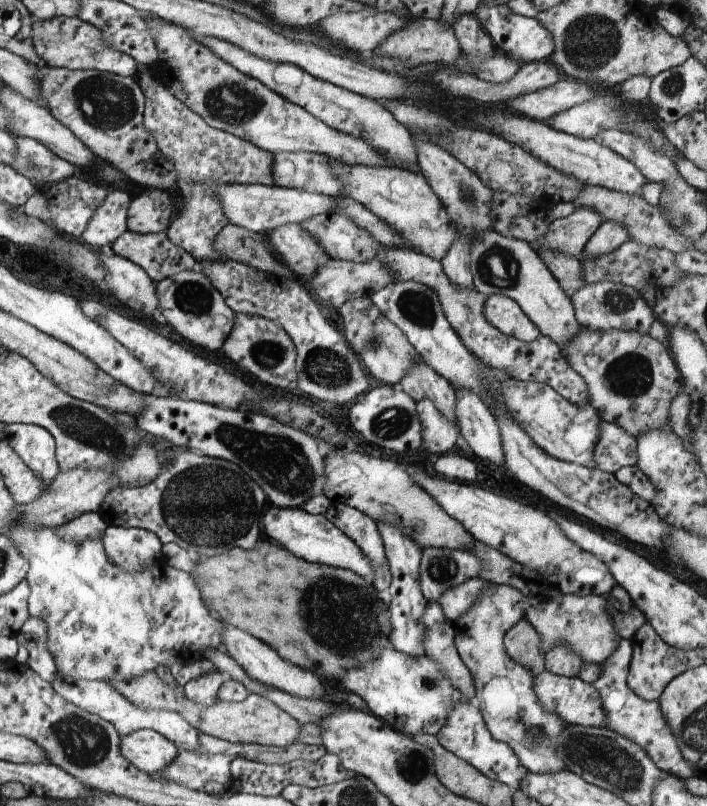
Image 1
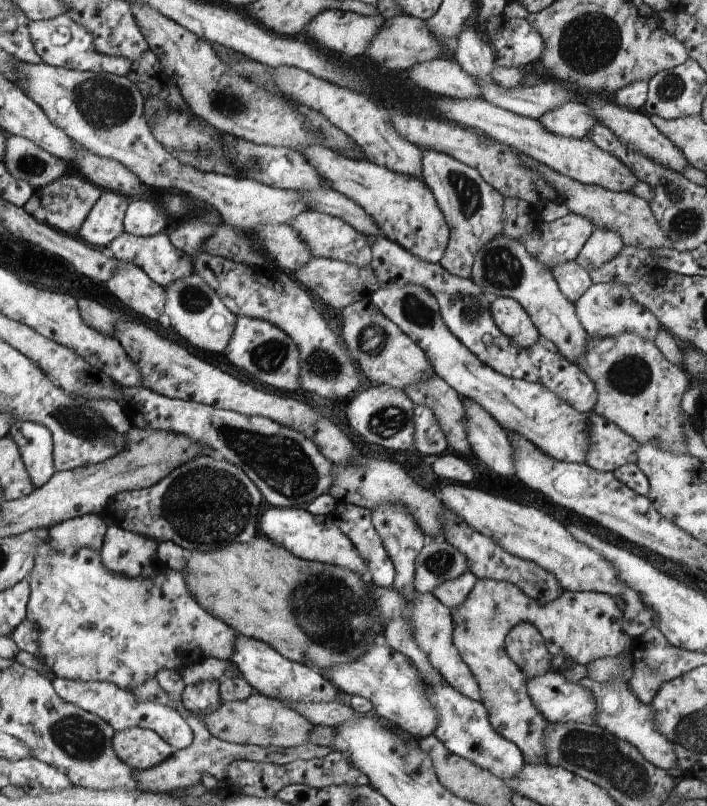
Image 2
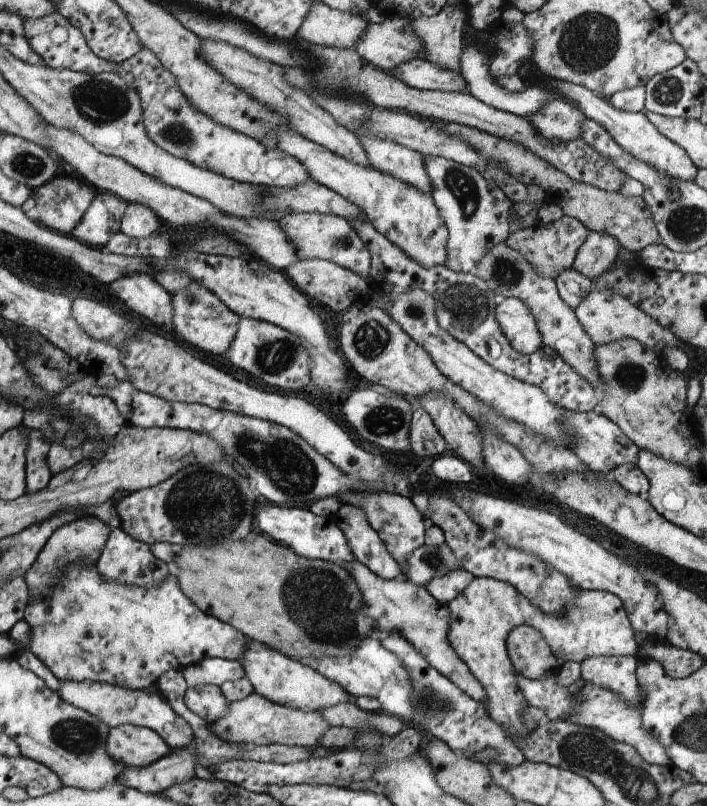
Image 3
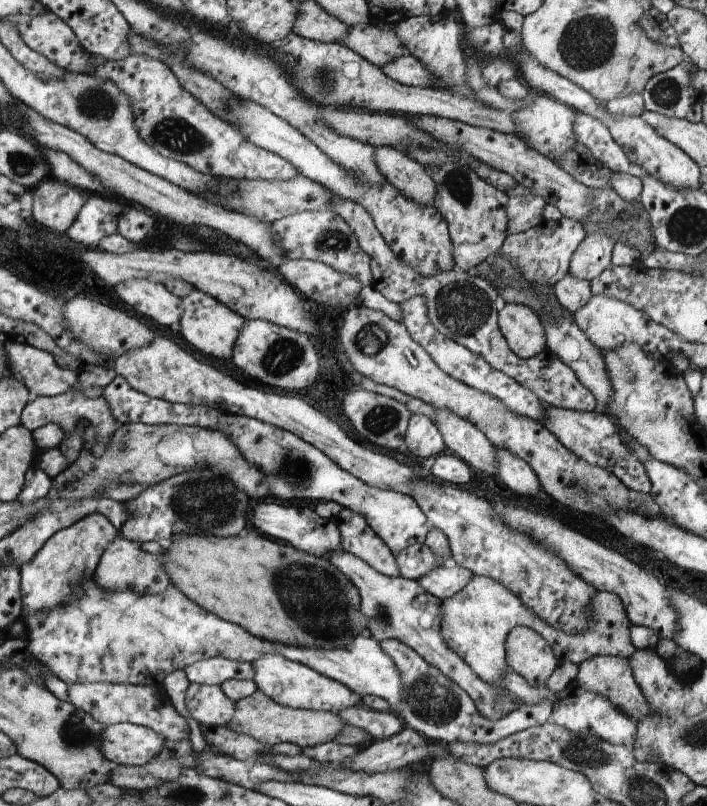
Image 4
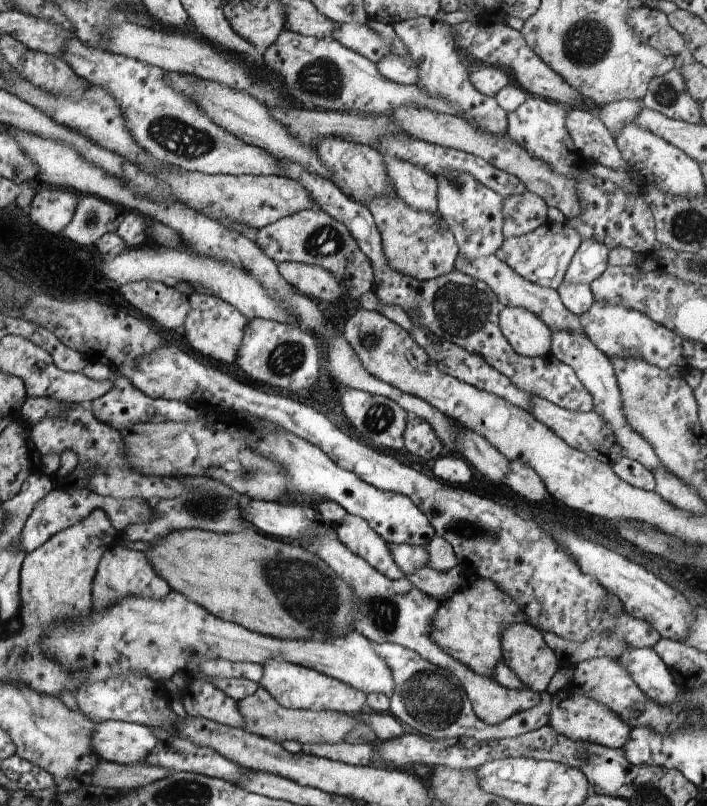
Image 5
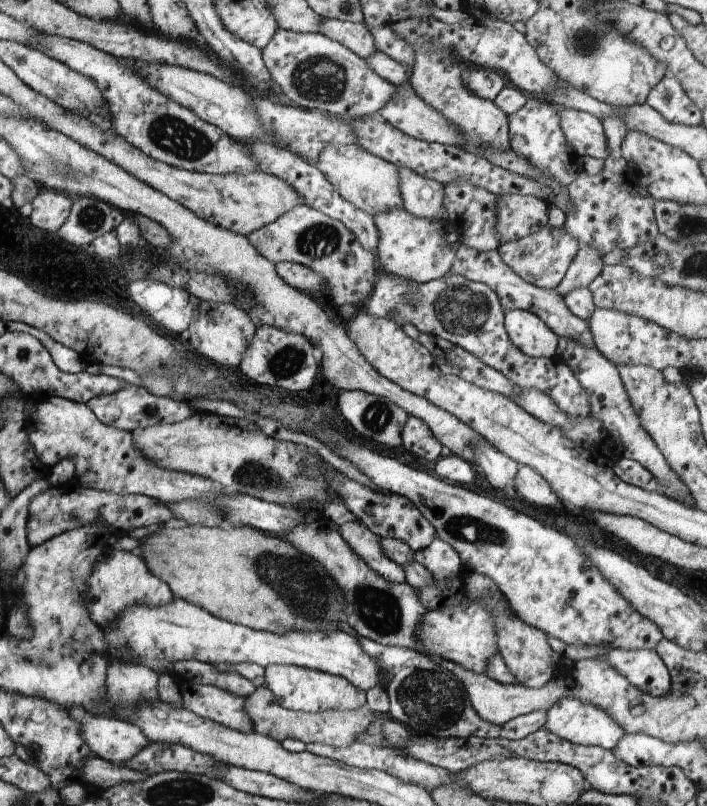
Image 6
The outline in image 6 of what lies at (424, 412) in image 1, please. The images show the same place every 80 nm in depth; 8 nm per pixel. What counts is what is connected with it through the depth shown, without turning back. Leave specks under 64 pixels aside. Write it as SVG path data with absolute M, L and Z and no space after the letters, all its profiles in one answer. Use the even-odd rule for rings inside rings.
M409 416L401 439L403 440L401 444L403 449L429 462L437 461L441 454L442 445L439 440L429 431L427 424L419 418Z

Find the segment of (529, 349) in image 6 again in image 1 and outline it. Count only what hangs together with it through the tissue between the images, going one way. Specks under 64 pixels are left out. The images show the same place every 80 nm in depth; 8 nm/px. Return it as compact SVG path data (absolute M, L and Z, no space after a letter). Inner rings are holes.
M501 294L488 295L485 300L485 320L504 335L530 343L539 337L536 324L520 310L519 304Z

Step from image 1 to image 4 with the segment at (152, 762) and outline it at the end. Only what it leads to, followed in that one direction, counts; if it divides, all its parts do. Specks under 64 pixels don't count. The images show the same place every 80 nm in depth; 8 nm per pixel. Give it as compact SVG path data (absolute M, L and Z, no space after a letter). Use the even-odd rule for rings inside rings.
M133 723L104 726L100 740L103 756L118 765L145 764L162 748L163 738L156 731Z

